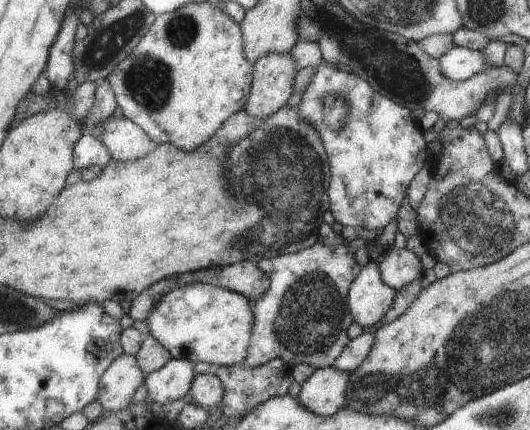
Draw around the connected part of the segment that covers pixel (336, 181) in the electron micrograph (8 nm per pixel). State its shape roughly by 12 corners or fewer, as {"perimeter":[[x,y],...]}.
{"perimeter":[[314,66],[328,224],[381,230],[427,146],[409,109]]}

